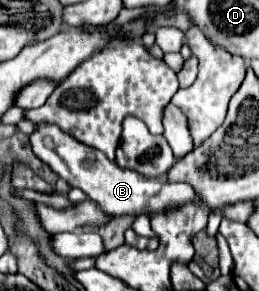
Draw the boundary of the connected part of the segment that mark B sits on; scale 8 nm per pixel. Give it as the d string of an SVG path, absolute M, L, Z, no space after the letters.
M38 123L36 131L30 135L32 151L48 163L70 187L80 187L92 201L98 203L98 207L108 215L158 215L168 213L174 209L180 209L188 203L200 203L198 193L188 183L170 183L166 179L148 179L132 169L122 169L114 161L108 161L104 153L98 149L84 145L76 141L72 135L60 131L56 125Z

